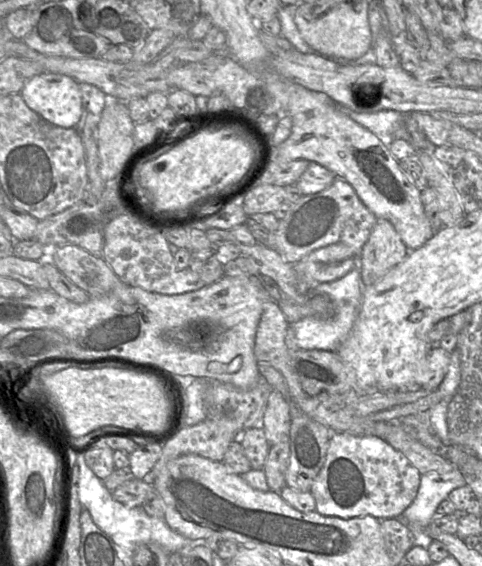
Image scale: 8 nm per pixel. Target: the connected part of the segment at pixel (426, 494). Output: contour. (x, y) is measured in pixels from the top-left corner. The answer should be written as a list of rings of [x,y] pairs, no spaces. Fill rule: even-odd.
[[[458,468],[444,474],[431,471],[421,476],[417,496],[401,517],[414,535],[415,545],[425,546],[428,528],[439,504],[448,498],[451,491],[466,485],[466,479]]]

